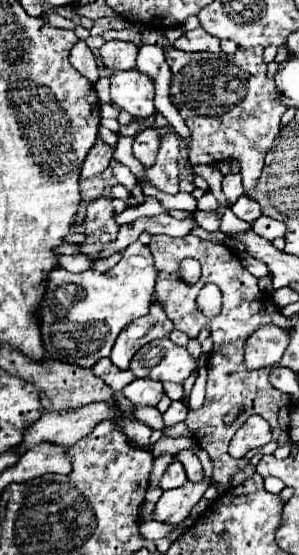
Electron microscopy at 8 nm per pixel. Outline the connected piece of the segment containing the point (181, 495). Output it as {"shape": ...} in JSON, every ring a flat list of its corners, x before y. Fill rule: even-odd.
{"shape":[[185,482,179,488,165,490,155,506,153,518,161,520,161,522,171,522,171,524,181,522,185,516,189,516,191,508,203,498,207,484,209,482,201,482,201,484]]}

